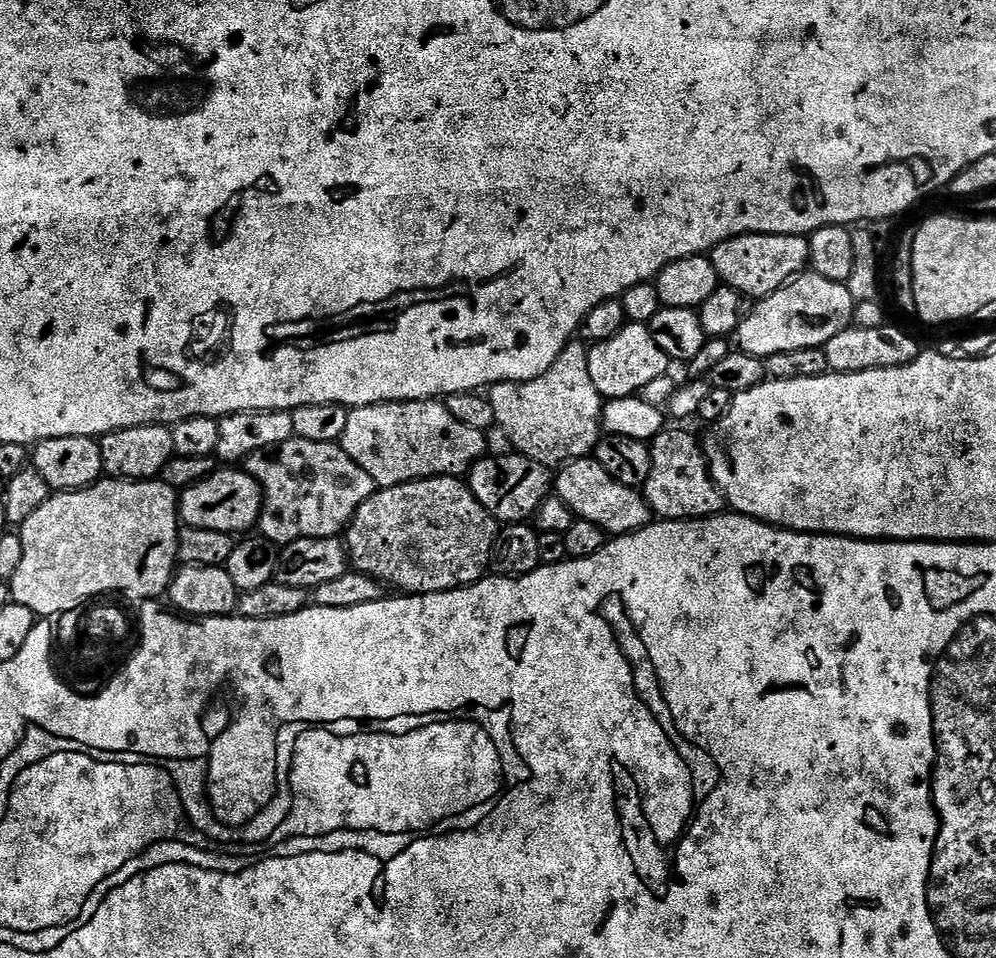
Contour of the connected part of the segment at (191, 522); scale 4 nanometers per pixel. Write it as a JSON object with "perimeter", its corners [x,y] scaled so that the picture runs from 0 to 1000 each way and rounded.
{"perimeter":[[[225,486],[218,492],[211,494],[206,501],[200,501],[195,508],[184,510],[184,513],[180,515],[179,521],[181,523],[181,542],[186,548],[188,548],[188,550],[202,551],[203,553],[223,553],[230,557],[238,557],[237,555],[245,555],[241,557],[249,557],[252,556],[249,555],[252,551],[254,554],[254,552],[256,552],[261,546],[261,533],[265,527],[265,514],[261,510],[261,504],[259,504],[258,501],[250,495],[250,493],[244,492],[237,486]]]}

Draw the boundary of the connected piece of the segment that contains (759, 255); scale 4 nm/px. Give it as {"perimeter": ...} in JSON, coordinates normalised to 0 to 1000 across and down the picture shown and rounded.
{"perimeter":[[[751,242],[716,259],[713,270],[723,287],[724,297],[741,303],[756,311],[766,311],[779,305],[792,292],[798,292],[812,279],[813,257],[806,246],[757,244]]]}

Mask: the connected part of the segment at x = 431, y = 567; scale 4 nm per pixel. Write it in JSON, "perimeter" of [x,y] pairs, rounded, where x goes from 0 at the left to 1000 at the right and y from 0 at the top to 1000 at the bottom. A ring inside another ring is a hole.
{"perimeter":[[[433,497],[430,501],[414,501],[411,505],[401,505],[395,509],[384,509],[379,511],[374,518],[367,520],[363,528],[355,537],[355,541],[349,546],[347,552],[347,571],[352,592],[358,597],[367,599],[371,603],[382,606],[387,612],[395,610],[398,616],[406,620],[425,620],[428,618],[451,618],[453,614],[469,614],[480,605],[487,604],[491,596],[490,588],[494,571],[498,565],[500,546],[492,535],[485,530],[484,526],[473,514],[471,506],[465,500],[456,497]]]}

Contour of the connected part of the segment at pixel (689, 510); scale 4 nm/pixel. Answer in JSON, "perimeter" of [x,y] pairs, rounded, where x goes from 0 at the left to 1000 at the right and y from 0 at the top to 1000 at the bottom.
{"perimeter":[[[671,445],[655,458],[653,467],[655,470],[653,499],[649,499],[645,517],[650,522],[651,529],[663,543],[709,543],[713,539],[721,539],[728,533],[727,515],[715,501],[711,477],[708,476],[707,465],[702,458],[698,459],[693,452],[686,451],[683,447]]]}

